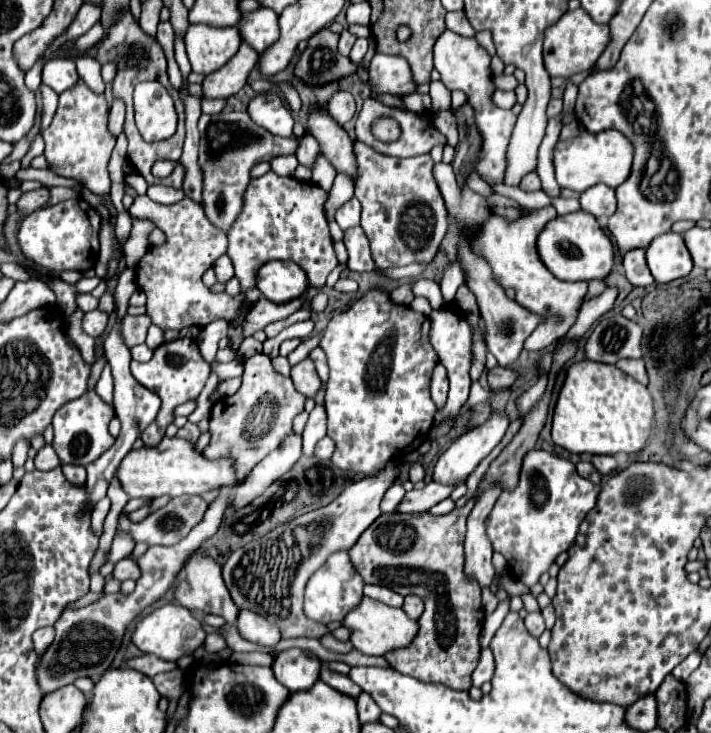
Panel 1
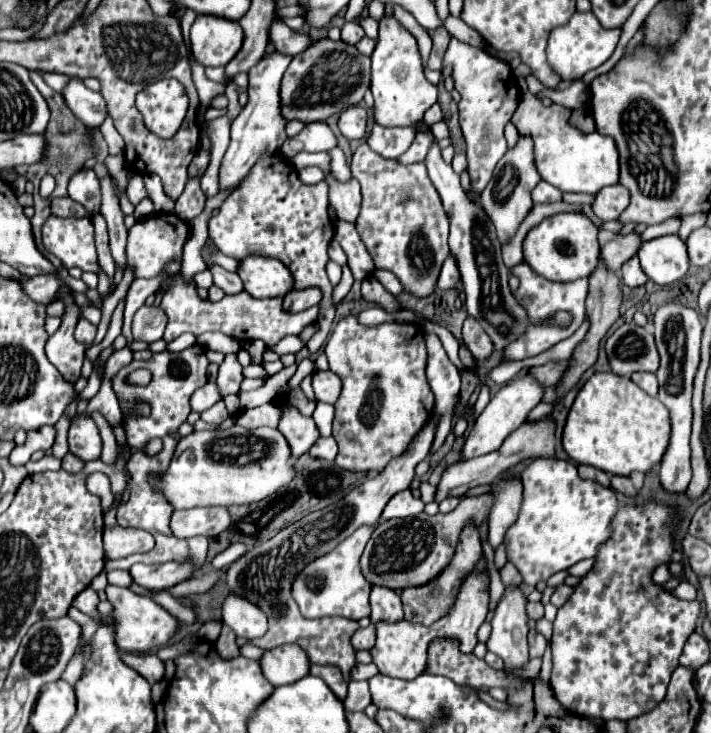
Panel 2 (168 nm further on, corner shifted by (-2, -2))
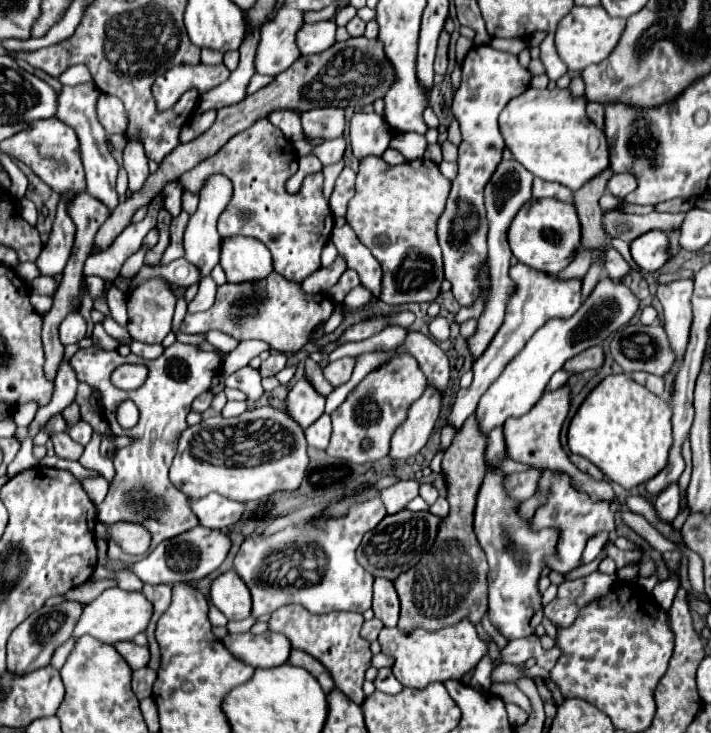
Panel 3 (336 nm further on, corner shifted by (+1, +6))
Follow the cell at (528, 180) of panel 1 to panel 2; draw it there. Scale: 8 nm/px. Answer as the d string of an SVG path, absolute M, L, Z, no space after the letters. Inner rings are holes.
M540 182L540 184L532 190L532 200L534 200L534 204L560 202L560 200L562 200L562 190L550 186L548 182Z

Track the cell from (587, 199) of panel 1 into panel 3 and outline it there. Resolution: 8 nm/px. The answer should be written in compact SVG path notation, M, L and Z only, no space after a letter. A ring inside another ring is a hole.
M613 174L607 184L607 190L621 200L635 188L637 188L637 182L635 182L635 176L631 176L631 174Z

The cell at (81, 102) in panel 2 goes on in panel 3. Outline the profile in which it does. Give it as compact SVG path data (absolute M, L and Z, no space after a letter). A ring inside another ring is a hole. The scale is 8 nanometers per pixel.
M109 94L99 96L97 116L107 134L125 134L127 114L123 108L123 102L119 102L115 96L109 96Z

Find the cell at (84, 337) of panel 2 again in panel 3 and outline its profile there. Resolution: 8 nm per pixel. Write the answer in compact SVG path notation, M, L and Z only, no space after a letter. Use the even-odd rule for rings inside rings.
M69 314L59 326L59 338L65 346L77 344L87 336L87 320L81 314Z

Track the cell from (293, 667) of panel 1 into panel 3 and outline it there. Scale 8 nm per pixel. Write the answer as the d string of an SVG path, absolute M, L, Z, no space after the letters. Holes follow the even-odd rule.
M227 634L223 638L223 644L229 652L233 652L239 660L253 668L275 668L283 666L287 662L287 656L291 654L291 642L283 634Z

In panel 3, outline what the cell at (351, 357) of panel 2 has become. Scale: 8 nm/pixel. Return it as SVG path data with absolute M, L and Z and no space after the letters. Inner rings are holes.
M393 356L383 368L367 374L363 382L359 382L347 396L347 400L331 414L333 434L327 446L327 454L335 458L343 458L347 462L365 464L381 460L389 454L389 440L399 424L407 420L407 408L425 392L427 380L415 364L413 356ZM369 438L373 442L371 450L361 450L361 440Z

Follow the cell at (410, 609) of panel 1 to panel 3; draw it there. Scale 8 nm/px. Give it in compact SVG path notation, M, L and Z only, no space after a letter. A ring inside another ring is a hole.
M469 416L443 456L441 468L449 484L447 500L451 504L451 512L441 520L437 540L427 556L395 580L395 590L401 600L399 628L403 632L411 632L413 628L439 630L457 624L461 618L469 618L473 624L479 624L487 612L487 560L473 532L475 500L485 478L485 446L487 440L479 432L475 416Z

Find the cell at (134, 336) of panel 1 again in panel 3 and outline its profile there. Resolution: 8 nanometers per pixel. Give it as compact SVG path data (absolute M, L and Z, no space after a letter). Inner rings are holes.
M161 278L147 280L131 292L127 296L127 330L131 338L147 344L161 344L161 340L171 332L175 300L177 298L169 284Z

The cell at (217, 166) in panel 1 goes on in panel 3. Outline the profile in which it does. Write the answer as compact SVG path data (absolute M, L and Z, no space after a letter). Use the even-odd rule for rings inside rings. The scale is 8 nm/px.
M315 108L301 114L301 124L307 140L339 138L345 128L343 108Z

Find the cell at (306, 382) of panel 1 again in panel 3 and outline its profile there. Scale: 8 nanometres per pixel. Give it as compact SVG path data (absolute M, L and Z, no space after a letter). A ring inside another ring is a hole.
M341 358L341 360L335 360L329 366L325 366L323 376L327 382L331 382L333 388L337 388L351 378L353 366L355 366L355 358Z

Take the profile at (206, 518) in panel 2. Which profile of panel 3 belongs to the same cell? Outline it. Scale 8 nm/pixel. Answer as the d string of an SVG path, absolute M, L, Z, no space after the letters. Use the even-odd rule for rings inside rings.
M209 494L201 500L191 502L191 510L205 528L227 528L235 524L243 514L243 504L227 500L219 494Z

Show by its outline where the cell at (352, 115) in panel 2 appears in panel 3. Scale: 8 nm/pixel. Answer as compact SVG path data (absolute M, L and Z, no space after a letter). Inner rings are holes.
M355 112L349 122L349 138L355 158L383 156L391 140L391 128L375 112Z

